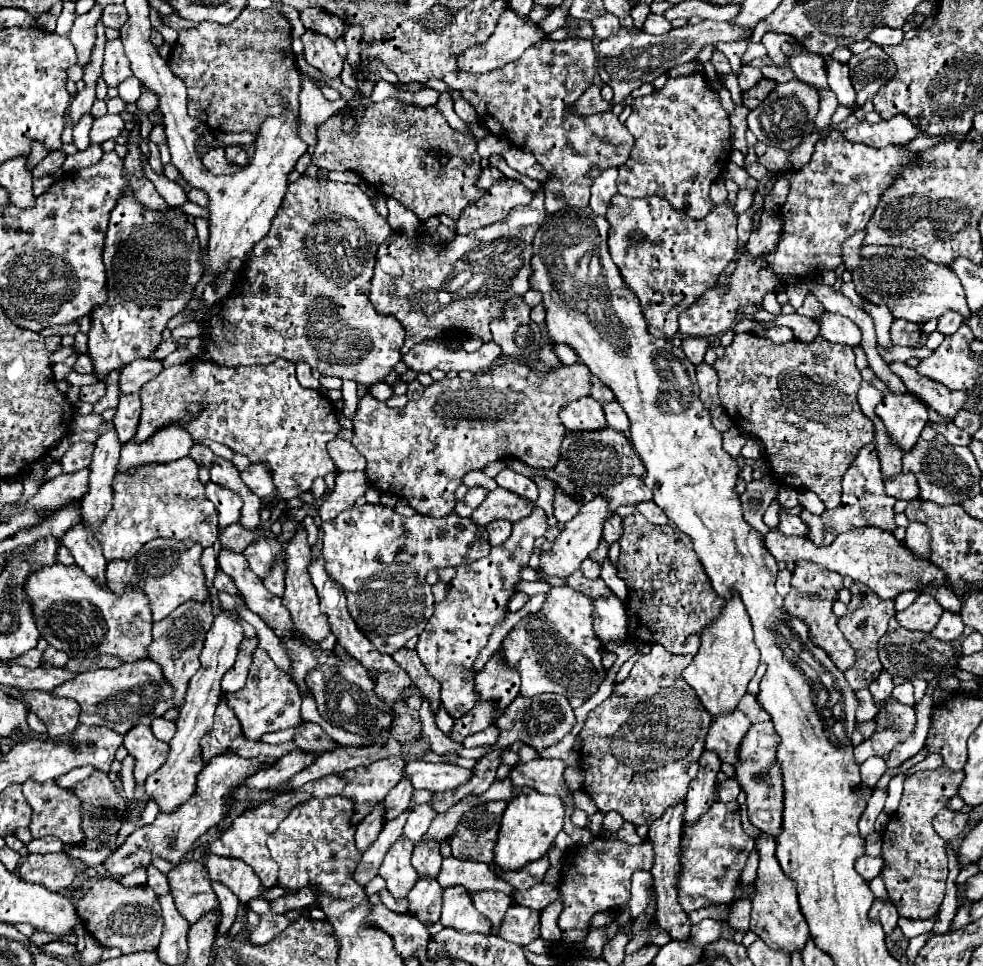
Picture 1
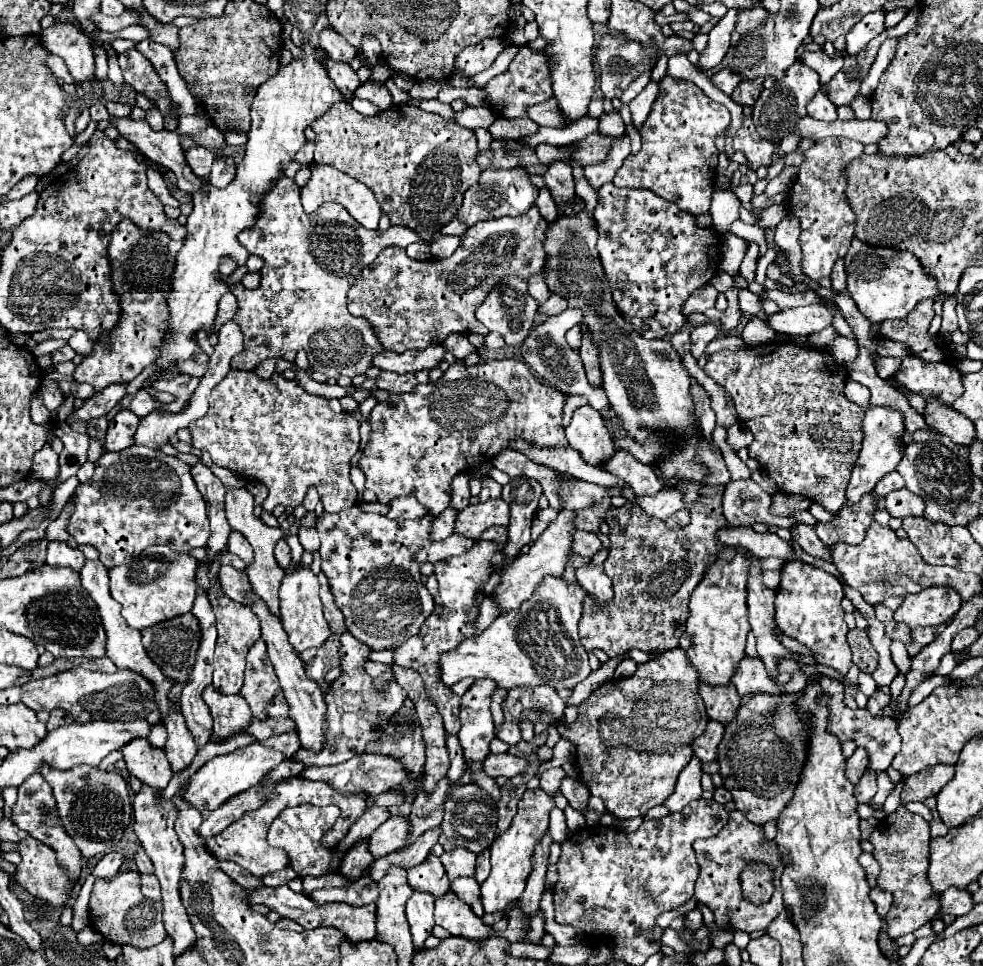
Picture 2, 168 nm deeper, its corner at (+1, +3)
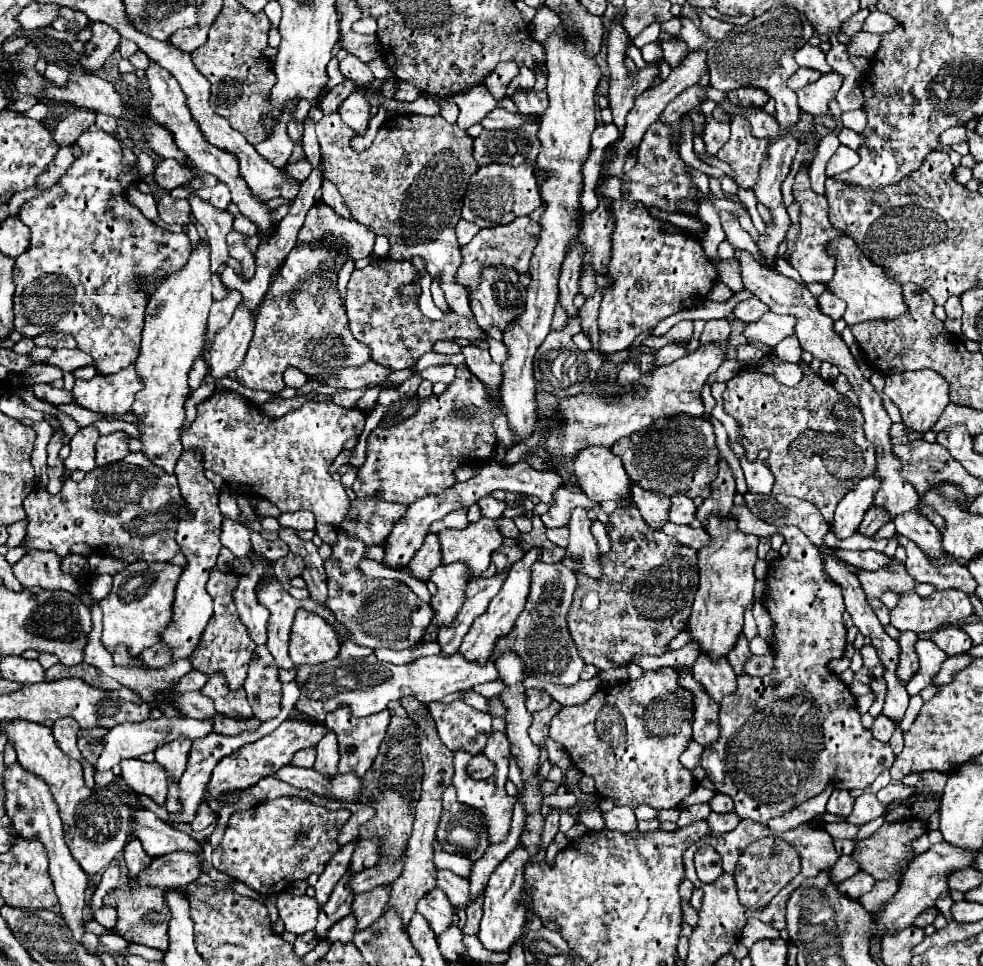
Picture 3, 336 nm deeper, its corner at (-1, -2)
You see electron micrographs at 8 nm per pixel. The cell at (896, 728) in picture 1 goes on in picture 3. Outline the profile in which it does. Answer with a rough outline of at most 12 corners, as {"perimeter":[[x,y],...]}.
{"perimeter":[[834,790],[826,812],[850,816],[850,790]]}

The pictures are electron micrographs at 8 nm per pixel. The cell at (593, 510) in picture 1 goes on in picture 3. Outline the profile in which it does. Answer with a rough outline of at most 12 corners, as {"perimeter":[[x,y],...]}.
{"perimeter":[[530,548],[518,560],[486,612],[470,626],[460,654],[486,662],[498,636],[508,634],[524,602],[532,564]]}

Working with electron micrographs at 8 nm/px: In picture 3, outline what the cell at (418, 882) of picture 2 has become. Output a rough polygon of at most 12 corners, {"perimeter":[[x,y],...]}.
{"perimeter":[[440,888],[420,898],[418,912],[436,936],[454,922],[454,908]]}

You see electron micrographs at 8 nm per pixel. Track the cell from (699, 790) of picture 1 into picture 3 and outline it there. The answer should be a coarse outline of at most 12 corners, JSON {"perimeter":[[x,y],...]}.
{"perimeter":[[680,670],[680,686],[694,692],[692,738],[712,746],[720,734],[718,704]]}

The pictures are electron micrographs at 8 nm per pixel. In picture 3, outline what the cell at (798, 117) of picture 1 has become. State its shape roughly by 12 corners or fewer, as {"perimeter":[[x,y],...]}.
{"perimeter":[[798,68],[790,78],[790,88],[800,90],[816,82],[822,74]]}

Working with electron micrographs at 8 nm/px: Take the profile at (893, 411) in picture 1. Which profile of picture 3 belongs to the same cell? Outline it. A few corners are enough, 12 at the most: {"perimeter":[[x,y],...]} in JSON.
{"perimeter":[[874,472],[840,500],[832,530],[856,532],[882,478]]}

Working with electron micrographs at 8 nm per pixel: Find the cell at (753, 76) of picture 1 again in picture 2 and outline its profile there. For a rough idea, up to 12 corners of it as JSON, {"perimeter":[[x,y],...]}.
{"perimeter":[[726,69],[710,77],[716,89],[730,95],[742,79]]}

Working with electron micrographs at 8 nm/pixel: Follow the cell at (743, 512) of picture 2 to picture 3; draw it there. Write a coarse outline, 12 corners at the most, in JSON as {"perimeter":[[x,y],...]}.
{"perimeter":[[796,526],[762,604],[776,670],[738,678],[700,766],[766,824],[830,780],[864,790],[894,750],[826,666],[840,586]]}

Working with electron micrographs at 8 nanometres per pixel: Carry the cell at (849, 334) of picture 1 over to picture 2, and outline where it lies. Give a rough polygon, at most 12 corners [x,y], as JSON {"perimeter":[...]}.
{"perimeter":[[824,305],[782,309],[766,319],[776,333],[812,335],[832,325]]}

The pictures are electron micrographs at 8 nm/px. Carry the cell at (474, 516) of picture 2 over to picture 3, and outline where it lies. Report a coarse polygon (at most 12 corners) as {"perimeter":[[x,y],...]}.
{"perimeter":[[494,518],[442,530],[442,564],[464,562],[470,576],[490,566],[504,536]]}

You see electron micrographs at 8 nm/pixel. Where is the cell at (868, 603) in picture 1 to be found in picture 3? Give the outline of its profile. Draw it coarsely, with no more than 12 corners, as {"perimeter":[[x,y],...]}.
{"perimeter":[[862,646],[860,654],[864,666],[872,676],[882,676],[880,664],[874,646]]}

